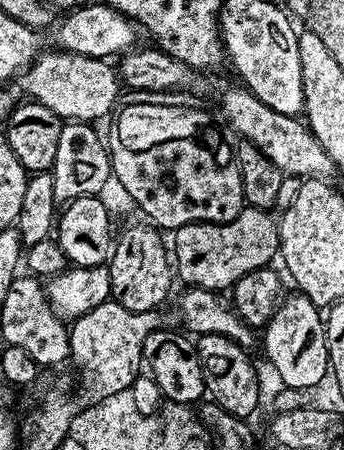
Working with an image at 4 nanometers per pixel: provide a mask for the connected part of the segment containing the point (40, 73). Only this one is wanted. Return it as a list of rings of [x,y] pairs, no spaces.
[[[39,52],[21,74],[22,89],[27,98],[48,107],[48,111],[58,117],[87,123],[97,122],[97,117],[102,117],[110,108],[115,108],[114,100],[118,97],[118,89],[120,90],[120,78],[109,60],[79,53],[53,52]]]

